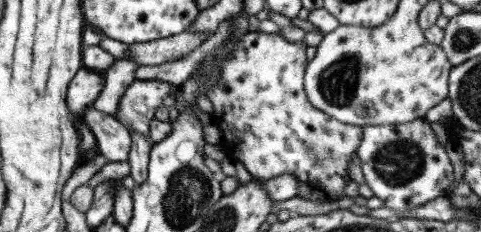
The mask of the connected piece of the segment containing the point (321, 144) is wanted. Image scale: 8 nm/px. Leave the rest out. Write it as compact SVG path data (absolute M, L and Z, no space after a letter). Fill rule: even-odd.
M247 32L240 36L240 41L234 43L232 49L228 44L230 43L226 40L216 51L204 57L200 67L188 80L194 82L202 78L204 72L210 72L214 66L220 68L218 83L209 86L204 96L212 104L212 116L223 134L222 144L229 154L258 180L272 179L282 174L294 175L298 180L297 196L308 198L312 202L340 201L348 183L352 182L348 162L362 142L363 127L338 122L310 104L303 87L303 79L311 50L304 42L292 43L280 34L262 32Z

